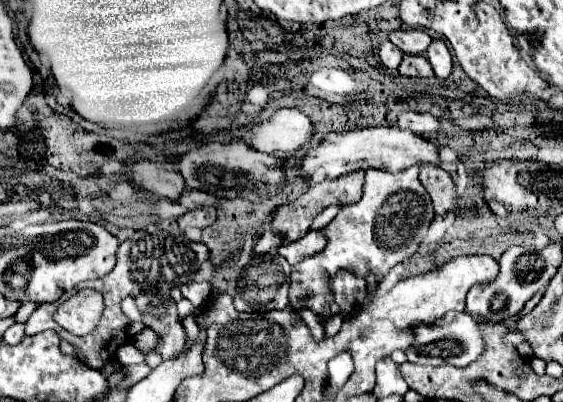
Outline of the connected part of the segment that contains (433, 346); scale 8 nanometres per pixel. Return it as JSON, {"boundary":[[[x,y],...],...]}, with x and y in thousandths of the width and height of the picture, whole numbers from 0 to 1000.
{"boundary":[[[792,779],[782,799],[771,799],[771,808],[732,808],[735,848],[721,873],[721,888],[728,903],[739,908],[806,908],[806,913],[828,913],[838,903],[856,873],[860,848],[853,833],[853,818],[845,808],[845,794],[831,779]]]}

